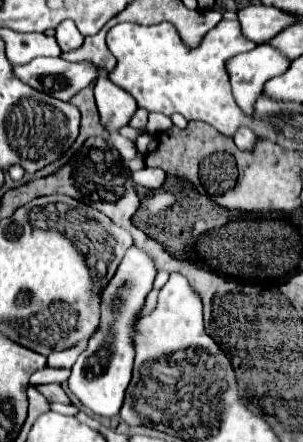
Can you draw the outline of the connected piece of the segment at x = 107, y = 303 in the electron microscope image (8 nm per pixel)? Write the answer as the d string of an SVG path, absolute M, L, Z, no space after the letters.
M131 247L125 253L115 277L101 295L101 325L95 337L89 341L89 347L79 355L67 379L69 391L83 403L83 407L99 417L115 417L123 405L125 389L131 381L133 369L133 327L137 313L151 291L155 275L157 271L147 253L137 247Z

